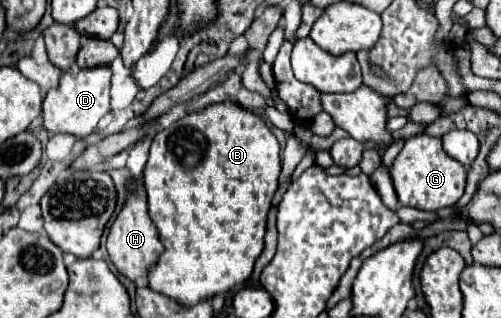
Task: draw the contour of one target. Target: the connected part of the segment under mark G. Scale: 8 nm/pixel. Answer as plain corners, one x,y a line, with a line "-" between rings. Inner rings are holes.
418,133
404,141
404,147
394,159
394,165
390,169
390,177
400,205
408,205
424,211
438,211
456,205
466,185
464,165
446,155
446,151
442,149
442,139
426,133

